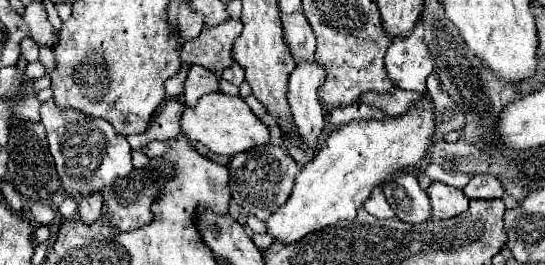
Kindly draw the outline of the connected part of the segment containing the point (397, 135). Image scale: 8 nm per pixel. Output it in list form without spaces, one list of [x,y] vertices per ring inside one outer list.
[[[426,98],[418,110],[386,120],[354,120],[328,136],[316,156],[304,164],[294,180],[286,204],[266,220],[266,232],[274,242],[294,244],[314,230],[322,230],[340,220],[354,218],[356,210],[368,200],[374,186],[390,180],[392,174],[406,170],[422,160],[434,142],[434,112]]]

